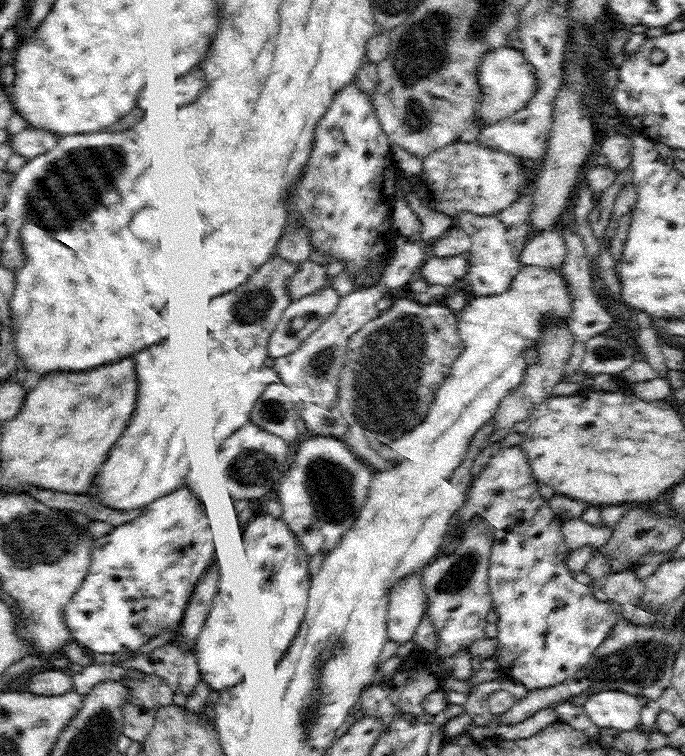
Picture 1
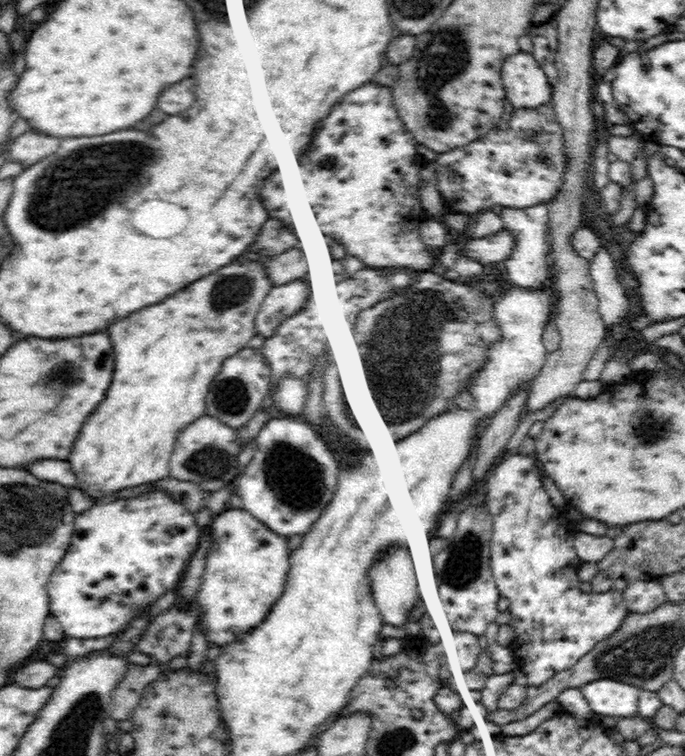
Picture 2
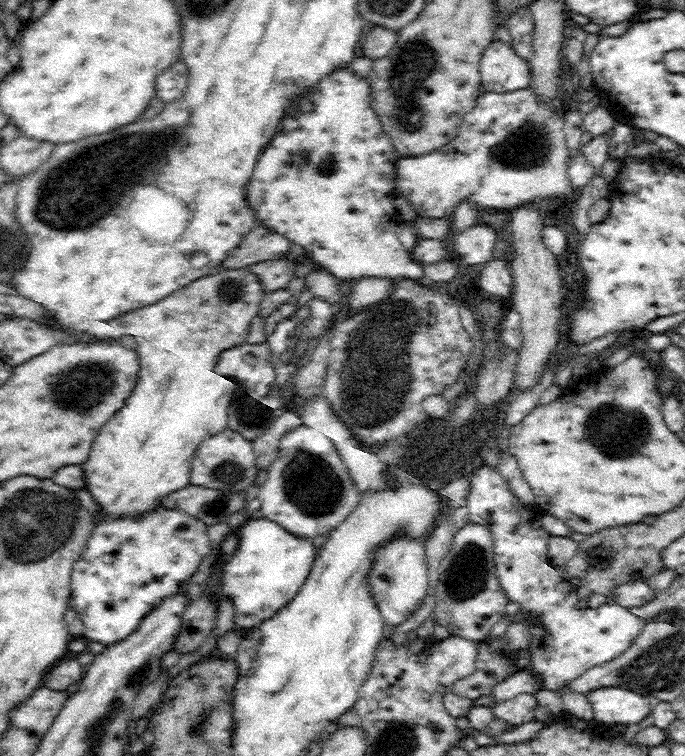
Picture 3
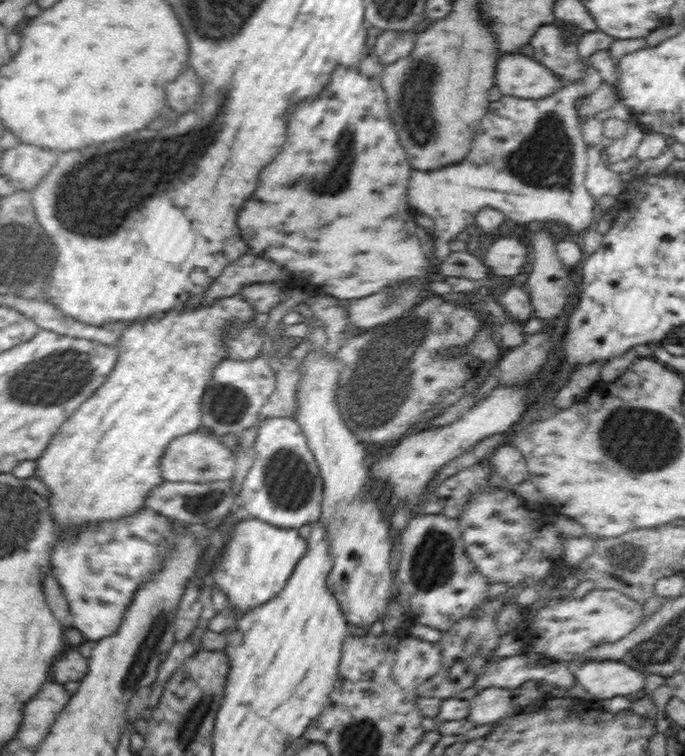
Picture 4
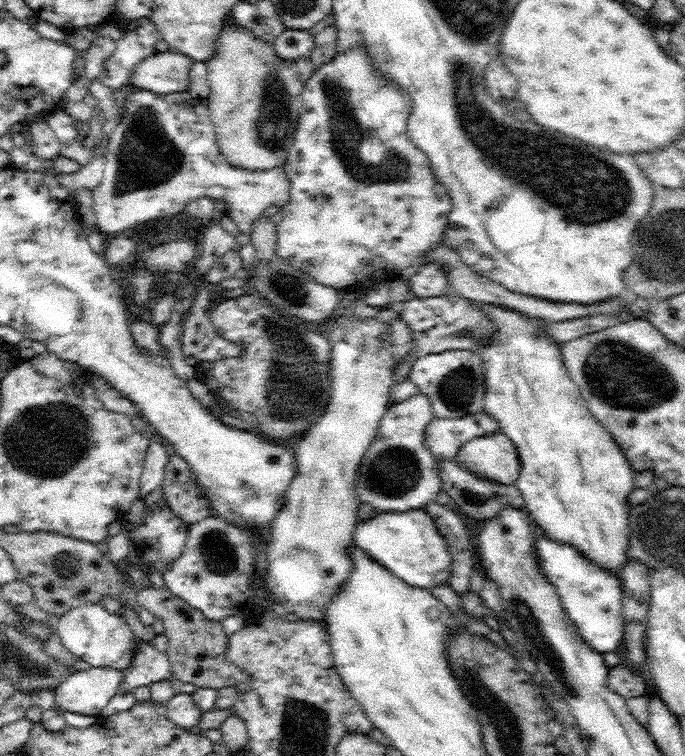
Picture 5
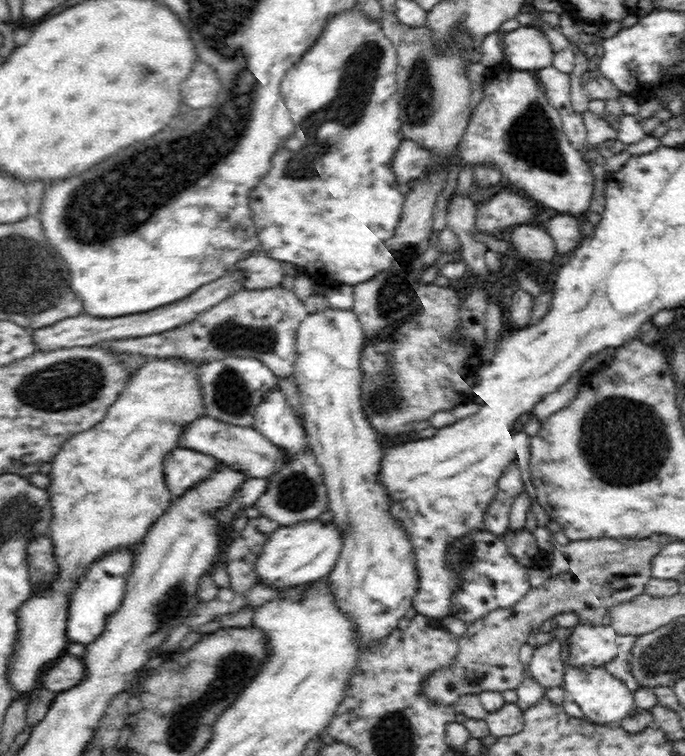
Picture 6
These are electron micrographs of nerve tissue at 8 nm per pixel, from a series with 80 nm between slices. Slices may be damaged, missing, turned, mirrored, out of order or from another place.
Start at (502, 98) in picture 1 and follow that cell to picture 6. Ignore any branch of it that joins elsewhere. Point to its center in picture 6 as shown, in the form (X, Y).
(528, 49)

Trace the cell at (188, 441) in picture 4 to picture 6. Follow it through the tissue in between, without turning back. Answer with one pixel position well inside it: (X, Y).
(183, 469)

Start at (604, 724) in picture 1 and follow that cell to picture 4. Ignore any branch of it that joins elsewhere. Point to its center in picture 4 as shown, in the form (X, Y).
(605, 678)

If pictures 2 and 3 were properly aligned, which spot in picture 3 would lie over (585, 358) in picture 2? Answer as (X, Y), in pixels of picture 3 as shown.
(550, 361)

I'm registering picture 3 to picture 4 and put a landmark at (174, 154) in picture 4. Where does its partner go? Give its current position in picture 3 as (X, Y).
(165, 140)

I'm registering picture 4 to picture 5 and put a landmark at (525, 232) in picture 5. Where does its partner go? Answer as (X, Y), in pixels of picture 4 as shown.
(158, 244)

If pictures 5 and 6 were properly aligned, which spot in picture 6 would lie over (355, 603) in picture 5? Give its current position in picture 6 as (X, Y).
(343, 612)

